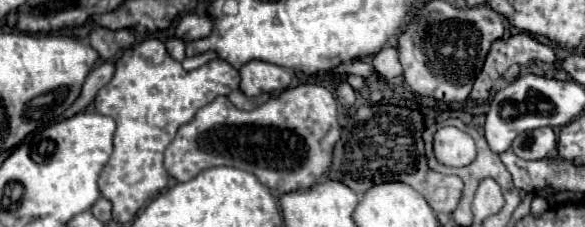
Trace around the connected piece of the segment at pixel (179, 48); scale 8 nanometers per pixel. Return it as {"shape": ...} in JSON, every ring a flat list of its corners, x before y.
{"shape":[[173,37,173,39,169,39,169,41,165,43,165,49,167,49,167,53,169,53,175,61,179,61,179,57,181,57,181,59,185,57,185,41,177,41,177,39]]}

